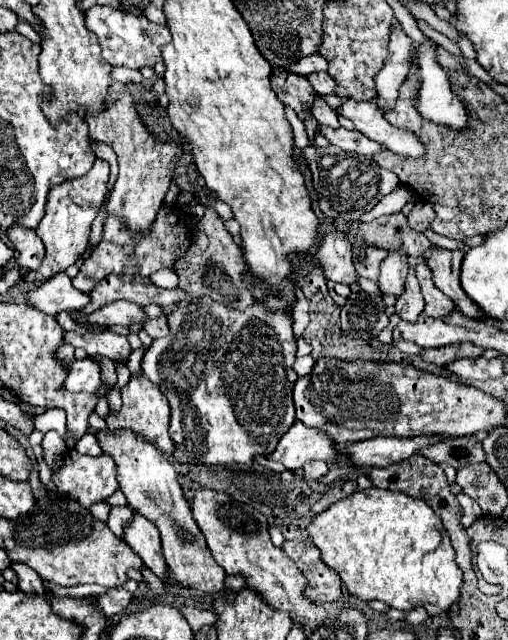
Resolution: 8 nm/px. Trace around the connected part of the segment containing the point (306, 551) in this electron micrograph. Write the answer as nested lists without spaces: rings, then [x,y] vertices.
[[[285,541],[283,547],[287,557],[291,557],[295,561],[295,565],[305,573],[305,577],[309,579],[309,587],[305,589],[305,595],[323,605],[329,601],[337,601],[341,595],[341,579],[337,575],[337,571],[329,569],[319,555],[319,549],[311,543],[299,543],[299,541]]]

